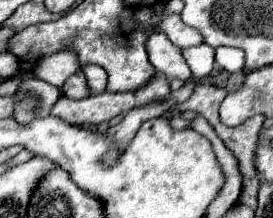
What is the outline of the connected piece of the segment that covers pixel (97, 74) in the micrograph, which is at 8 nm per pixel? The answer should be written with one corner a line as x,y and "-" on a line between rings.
87,64
83,66
83,74
87,78
87,84
91,88
93,94
101,94
105,90
105,84
107,84
107,72
101,68
101,66
95,66
95,64

